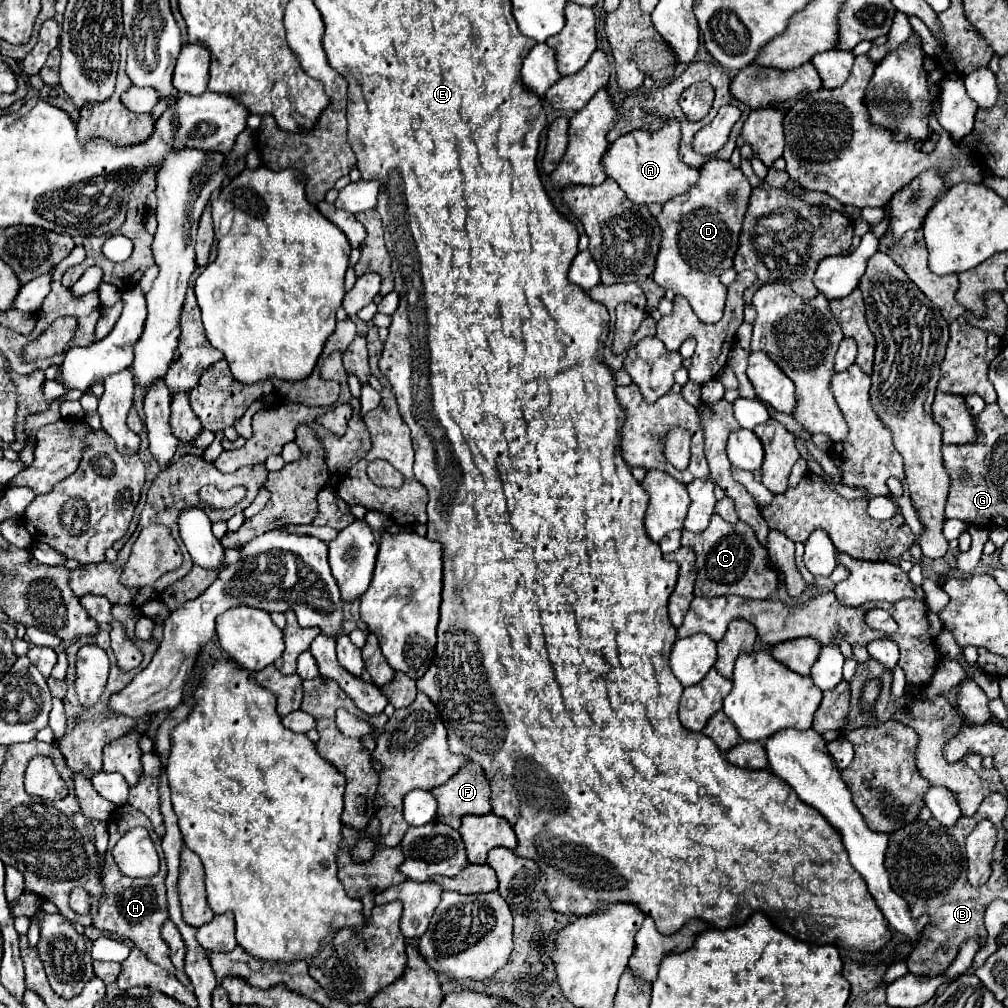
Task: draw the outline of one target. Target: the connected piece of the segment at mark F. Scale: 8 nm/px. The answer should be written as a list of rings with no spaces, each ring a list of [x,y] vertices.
[[[466,762],[448,782],[432,788],[432,794],[438,802],[436,820],[452,828],[458,828],[460,818],[466,814],[492,812],[488,780],[474,762]]]

